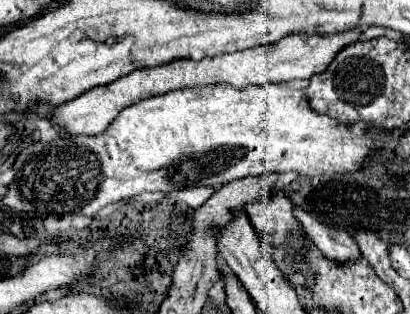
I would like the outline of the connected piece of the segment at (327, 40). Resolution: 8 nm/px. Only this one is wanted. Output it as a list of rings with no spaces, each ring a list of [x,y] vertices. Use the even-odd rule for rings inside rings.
[[[352,28],[340,34],[288,34],[280,38],[276,44],[264,44],[248,50],[238,50],[232,54],[218,54],[218,56],[208,56],[202,60],[192,60],[192,58],[178,58],[174,62],[168,62],[164,66],[156,68],[138,68],[124,78],[118,78],[106,86],[96,86],[78,98],[62,104],[60,108],[52,110],[50,120],[64,130],[68,136],[80,136],[80,134],[102,134],[110,122],[128,106],[160,96],[172,90],[180,88],[192,88],[192,86],[206,86],[206,84],[220,84],[220,82],[230,82],[232,86],[248,86],[248,84],[260,84],[266,86],[270,82],[286,82],[294,78],[310,78],[312,74],[320,74],[320,70],[326,70],[336,58],[336,54],[344,48],[350,46],[352,42],[358,42],[362,36],[362,30]]]

